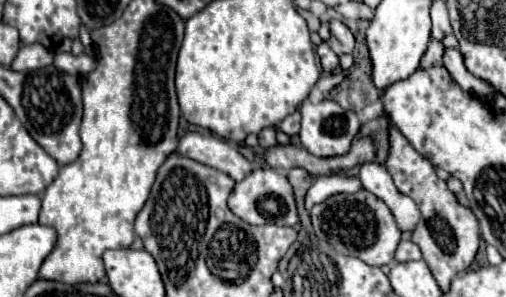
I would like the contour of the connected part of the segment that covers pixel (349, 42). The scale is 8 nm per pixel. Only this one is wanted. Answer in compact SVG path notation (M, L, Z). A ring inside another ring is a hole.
M332 19L330 21L330 39L328 45L336 55L344 55L344 53L352 53L354 51L354 35L352 31L340 21L340 19Z

